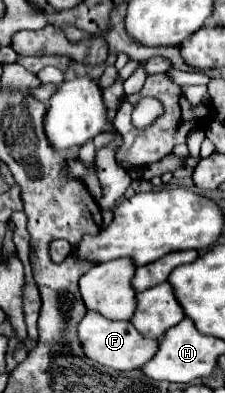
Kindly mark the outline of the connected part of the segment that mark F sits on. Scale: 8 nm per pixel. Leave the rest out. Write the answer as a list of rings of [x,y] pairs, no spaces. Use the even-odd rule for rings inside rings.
[[[88,311],[86,317],[78,323],[78,339],[82,345],[82,351],[86,357],[92,361],[98,361],[100,365],[118,369],[118,371],[128,371],[128,369],[138,369],[144,365],[158,349],[156,339],[144,339],[132,325],[130,321],[110,321],[102,317],[100,313]]]

